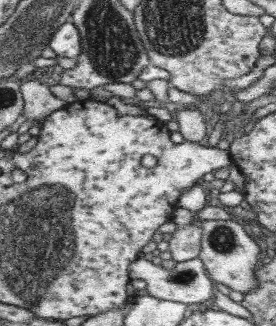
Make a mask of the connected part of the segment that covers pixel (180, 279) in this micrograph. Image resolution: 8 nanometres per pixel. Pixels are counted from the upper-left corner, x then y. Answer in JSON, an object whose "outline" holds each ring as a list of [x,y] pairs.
{"outline":[[[138,258],[138,261],[133,261],[129,267],[129,276],[131,279],[138,279],[140,273],[140,280],[146,283],[146,288],[143,294],[154,296],[156,299],[163,299],[164,301],[177,301],[185,303],[189,308],[204,308],[204,302],[214,297],[212,287],[214,281],[209,278],[207,271],[204,271],[202,260],[194,259],[188,261],[188,271],[156,271],[156,264],[145,258]]]}

